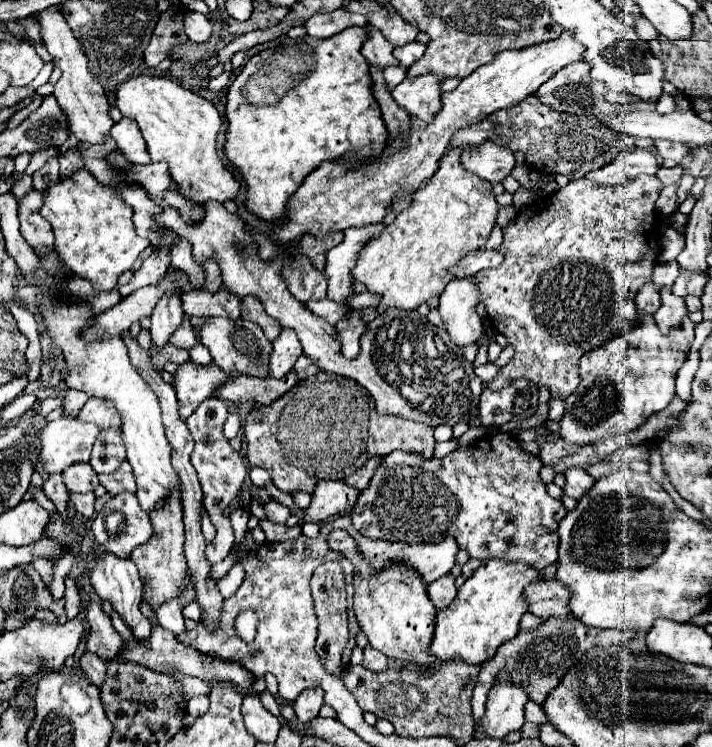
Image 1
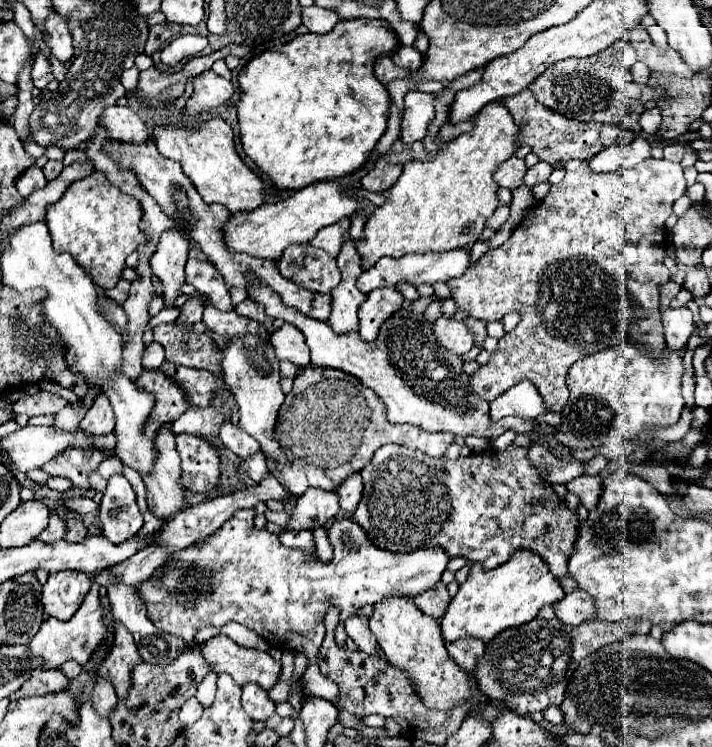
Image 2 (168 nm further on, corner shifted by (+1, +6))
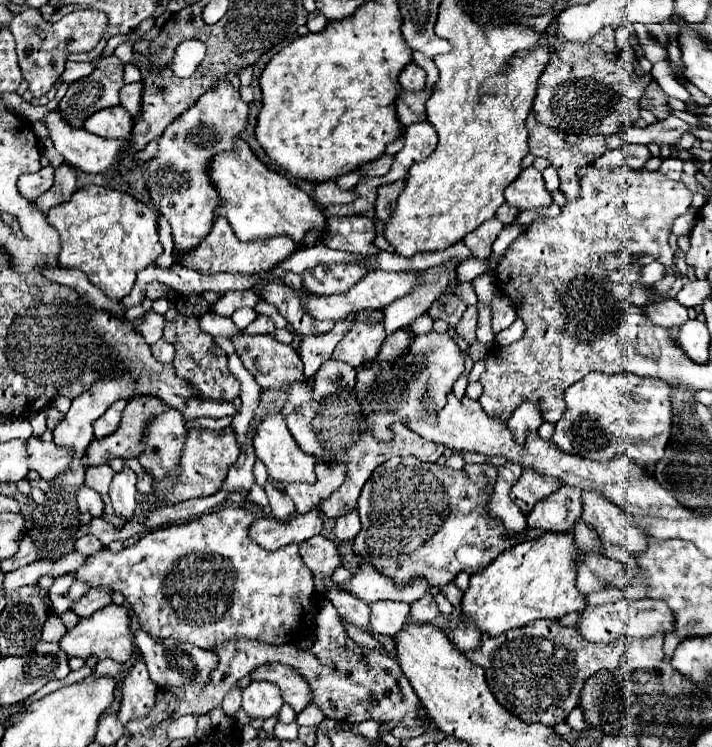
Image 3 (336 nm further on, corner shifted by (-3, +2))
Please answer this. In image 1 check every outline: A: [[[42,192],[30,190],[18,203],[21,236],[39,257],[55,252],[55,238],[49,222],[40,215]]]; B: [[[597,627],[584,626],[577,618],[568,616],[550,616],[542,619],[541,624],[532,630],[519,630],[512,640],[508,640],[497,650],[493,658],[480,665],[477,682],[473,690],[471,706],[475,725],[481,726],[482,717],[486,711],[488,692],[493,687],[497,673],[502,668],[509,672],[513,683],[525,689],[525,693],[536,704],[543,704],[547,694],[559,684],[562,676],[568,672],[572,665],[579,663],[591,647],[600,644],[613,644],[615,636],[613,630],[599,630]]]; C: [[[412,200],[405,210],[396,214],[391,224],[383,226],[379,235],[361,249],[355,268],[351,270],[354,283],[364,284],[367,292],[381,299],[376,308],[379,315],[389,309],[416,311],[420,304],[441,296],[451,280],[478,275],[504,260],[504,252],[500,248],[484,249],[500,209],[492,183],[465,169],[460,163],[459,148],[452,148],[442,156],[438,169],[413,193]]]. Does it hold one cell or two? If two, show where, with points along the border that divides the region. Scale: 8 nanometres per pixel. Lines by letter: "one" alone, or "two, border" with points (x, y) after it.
A: one
B: one
C: two, border (483, 249), (473, 249), (459, 261), (451, 270), (456, 277)

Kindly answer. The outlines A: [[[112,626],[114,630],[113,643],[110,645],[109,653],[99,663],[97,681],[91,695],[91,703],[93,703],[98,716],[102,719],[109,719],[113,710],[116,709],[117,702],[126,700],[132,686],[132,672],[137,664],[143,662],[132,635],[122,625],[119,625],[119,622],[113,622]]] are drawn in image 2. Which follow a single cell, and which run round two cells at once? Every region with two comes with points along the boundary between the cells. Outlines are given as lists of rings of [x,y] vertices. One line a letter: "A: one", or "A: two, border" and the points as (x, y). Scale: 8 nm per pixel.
A: two, border (98, 677), (102, 677), (112, 686), (119, 700)

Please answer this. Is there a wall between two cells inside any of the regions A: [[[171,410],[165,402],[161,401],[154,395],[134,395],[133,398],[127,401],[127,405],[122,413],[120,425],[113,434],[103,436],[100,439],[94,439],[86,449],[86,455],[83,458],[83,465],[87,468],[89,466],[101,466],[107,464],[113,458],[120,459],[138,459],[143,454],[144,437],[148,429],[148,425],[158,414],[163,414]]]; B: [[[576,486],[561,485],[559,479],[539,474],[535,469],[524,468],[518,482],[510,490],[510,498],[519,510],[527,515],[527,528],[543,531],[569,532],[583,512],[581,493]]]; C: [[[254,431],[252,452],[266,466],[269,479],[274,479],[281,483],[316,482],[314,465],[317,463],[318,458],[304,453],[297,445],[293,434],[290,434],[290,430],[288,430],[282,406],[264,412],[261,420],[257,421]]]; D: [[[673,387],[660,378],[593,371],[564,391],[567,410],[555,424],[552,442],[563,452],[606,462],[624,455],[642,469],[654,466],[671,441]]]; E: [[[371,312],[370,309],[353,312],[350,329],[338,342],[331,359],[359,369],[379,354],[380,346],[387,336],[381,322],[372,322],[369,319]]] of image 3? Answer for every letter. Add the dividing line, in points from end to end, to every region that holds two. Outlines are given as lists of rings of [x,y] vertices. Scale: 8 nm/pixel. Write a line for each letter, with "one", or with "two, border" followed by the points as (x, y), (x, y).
A: one
B: two, border (561, 486), (546, 498), (540, 500), (526, 514)
C: one
D: one
E: one

